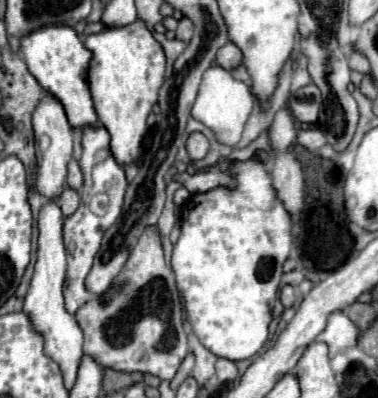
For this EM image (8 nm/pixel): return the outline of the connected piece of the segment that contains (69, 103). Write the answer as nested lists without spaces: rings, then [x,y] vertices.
[[[42,26],[40,30],[26,34],[20,38],[20,56],[40,86],[62,102],[72,126],[84,128],[96,124],[96,112],[88,90],[88,62],[92,54],[72,26]]]

